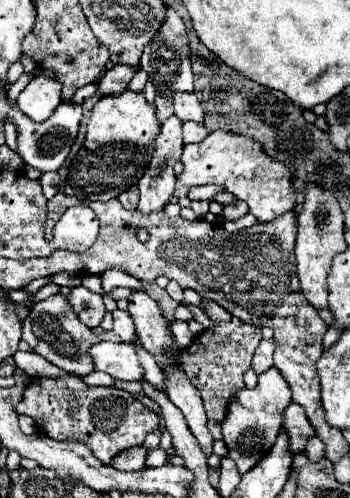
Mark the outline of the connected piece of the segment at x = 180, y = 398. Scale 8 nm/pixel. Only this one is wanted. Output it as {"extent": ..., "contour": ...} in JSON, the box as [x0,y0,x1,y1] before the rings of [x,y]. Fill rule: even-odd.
{"extent":[165,366,213,456],"contour":[[[169,366],[169,370],[165,372],[165,384],[167,384],[167,396],[173,400],[175,406],[179,406],[201,450],[209,456],[213,436],[207,430],[207,416],[205,416],[205,408],[203,408],[199,392],[187,380],[181,366]]]}

